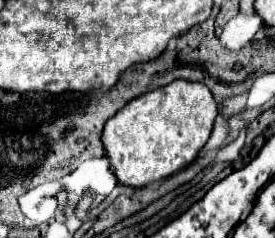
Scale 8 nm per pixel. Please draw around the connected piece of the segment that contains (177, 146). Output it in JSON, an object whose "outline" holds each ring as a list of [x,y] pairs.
{"outline":[[[184,79],[172,81],[166,87],[154,89],[130,101],[104,125],[102,143],[110,167],[120,185],[146,187],[152,181],[162,181],[176,171],[186,169],[198,151],[206,145],[218,105],[204,83]]]}

